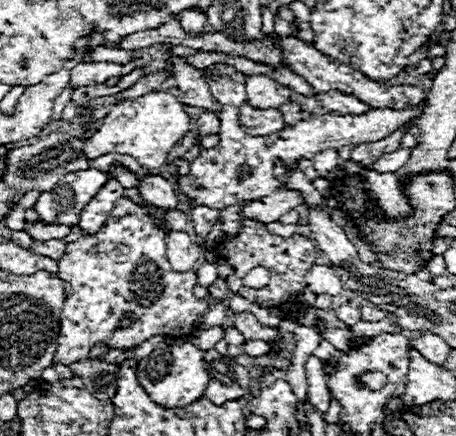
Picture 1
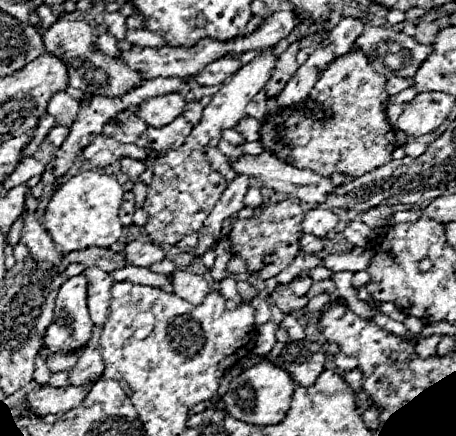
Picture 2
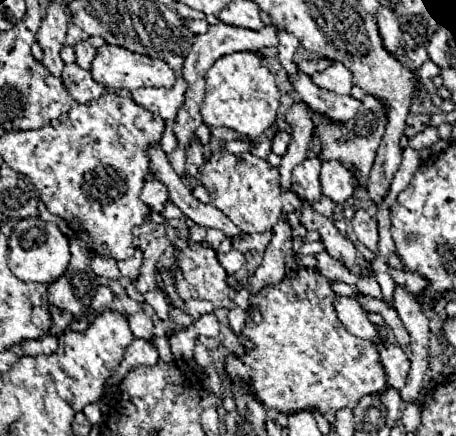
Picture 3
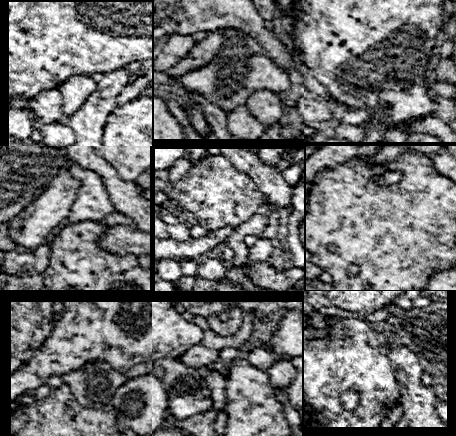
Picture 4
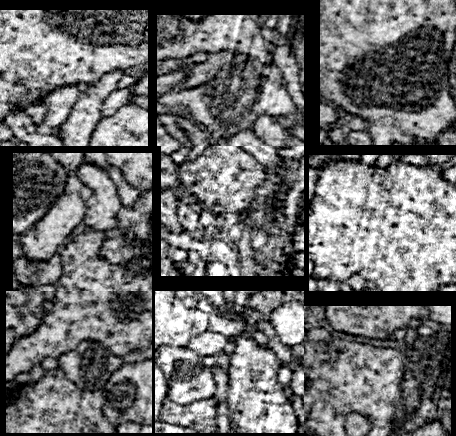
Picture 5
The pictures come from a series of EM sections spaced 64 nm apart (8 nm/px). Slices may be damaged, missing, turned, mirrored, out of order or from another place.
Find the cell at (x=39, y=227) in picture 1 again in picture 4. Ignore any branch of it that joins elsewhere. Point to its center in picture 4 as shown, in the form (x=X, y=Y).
(x=2, y=240)

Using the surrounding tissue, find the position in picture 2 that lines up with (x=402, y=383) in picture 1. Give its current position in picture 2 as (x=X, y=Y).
(x=446, y=251)

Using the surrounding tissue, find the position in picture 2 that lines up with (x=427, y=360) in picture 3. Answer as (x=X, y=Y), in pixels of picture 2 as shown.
(x=337, y=5)

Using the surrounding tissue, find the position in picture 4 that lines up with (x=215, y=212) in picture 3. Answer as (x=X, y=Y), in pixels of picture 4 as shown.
(x=219, y=228)

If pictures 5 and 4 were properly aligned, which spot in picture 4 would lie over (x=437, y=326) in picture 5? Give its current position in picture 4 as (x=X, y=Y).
(x=433, y=302)

